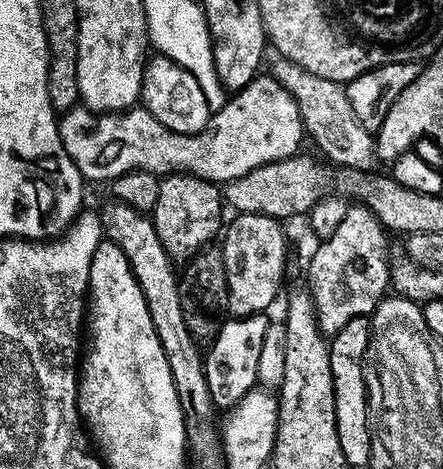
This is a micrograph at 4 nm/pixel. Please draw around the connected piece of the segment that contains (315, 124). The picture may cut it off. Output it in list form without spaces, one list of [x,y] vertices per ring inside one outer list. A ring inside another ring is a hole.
[[[279,56],[273,57],[271,77],[288,89],[295,98],[300,109],[300,121],[304,124],[305,135],[313,138],[321,152],[336,162],[337,167],[350,170],[371,169],[372,162],[377,161],[376,143],[373,131],[362,128],[354,116],[354,108],[350,108],[348,91],[334,80],[322,80],[322,76],[314,76],[310,72],[298,68],[290,60]]]

